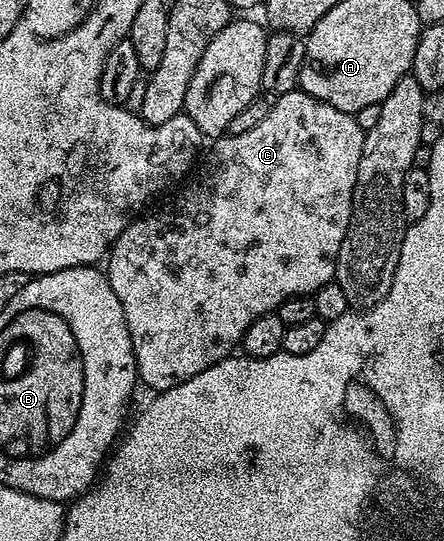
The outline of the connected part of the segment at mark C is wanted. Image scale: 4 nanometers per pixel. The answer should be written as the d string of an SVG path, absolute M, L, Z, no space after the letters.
M298 89L286 95L276 96L271 113L267 113L265 120L255 125L255 129L238 135L226 133L212 140L213 148L204 152L206 155L205 160L204 155L200 160L201 168L199 163L196 170L188 176L189 184L174 197L173 203L151 212L150 215L142 214L134 218L133 222L123 229L123 233L119 233L119 237L107 252L107 274L111 289L115 289L115 297L119 297L119 305L123 305L123 317L127 321L127 333L131 337L137 362L138 380L142 384L146 383L151 389L150 392L172 391L175 385L192 379L197 373L203 373L203 369L211 369L211 365L230 358L253 319L276 312L278 307L289 299L312 296L313 292L323 285L334 282L334 276L325 275L325 255L339 257L339 249L343 245L343 237L351 221L353 191L357 187L357 170L359 157L363 153L365 133L356 123L354 116L335 109L335 105L327 105L311 97L305 91Z

